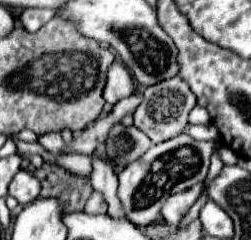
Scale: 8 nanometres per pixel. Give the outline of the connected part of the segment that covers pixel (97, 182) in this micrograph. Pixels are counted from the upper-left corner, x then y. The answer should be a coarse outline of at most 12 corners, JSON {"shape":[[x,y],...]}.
{"shape":[[92,155],[92,187],[112,219],[126,219],[112,161]]}

